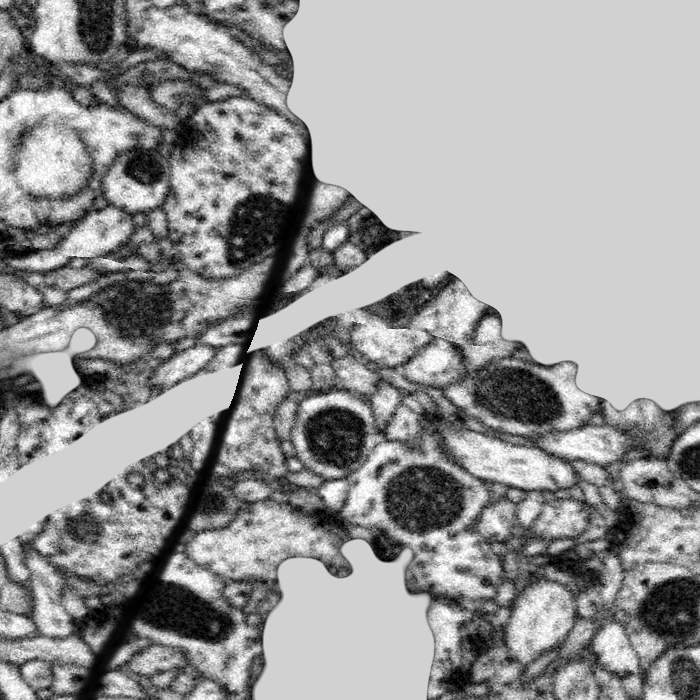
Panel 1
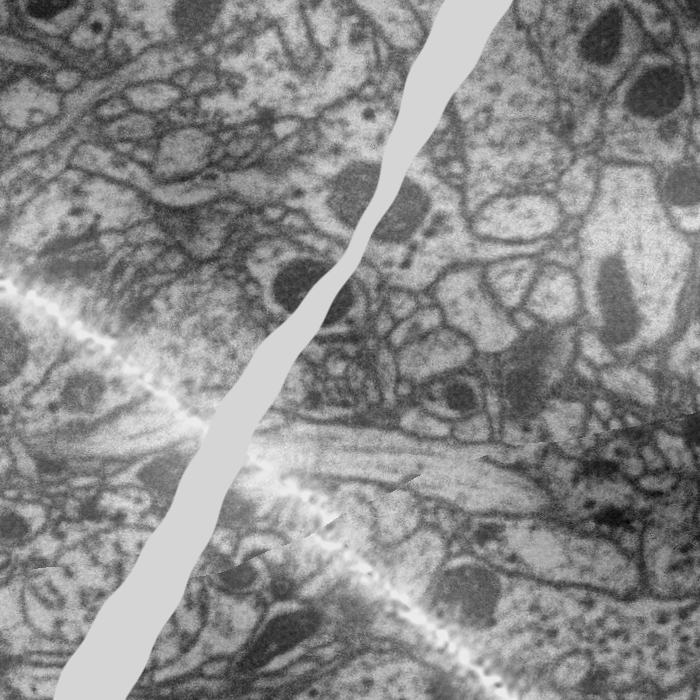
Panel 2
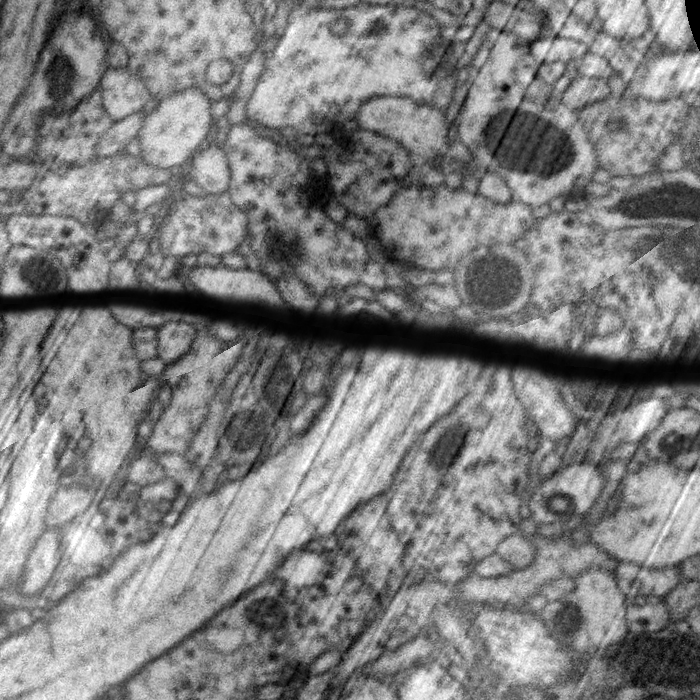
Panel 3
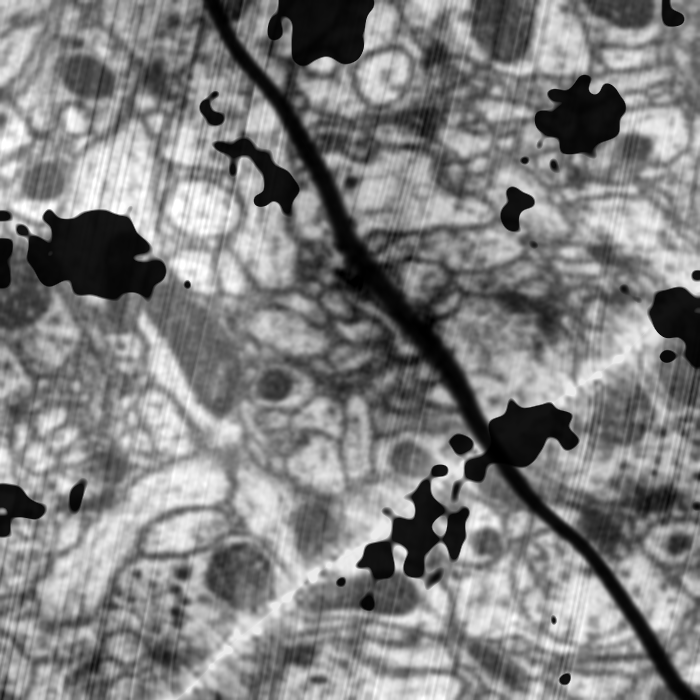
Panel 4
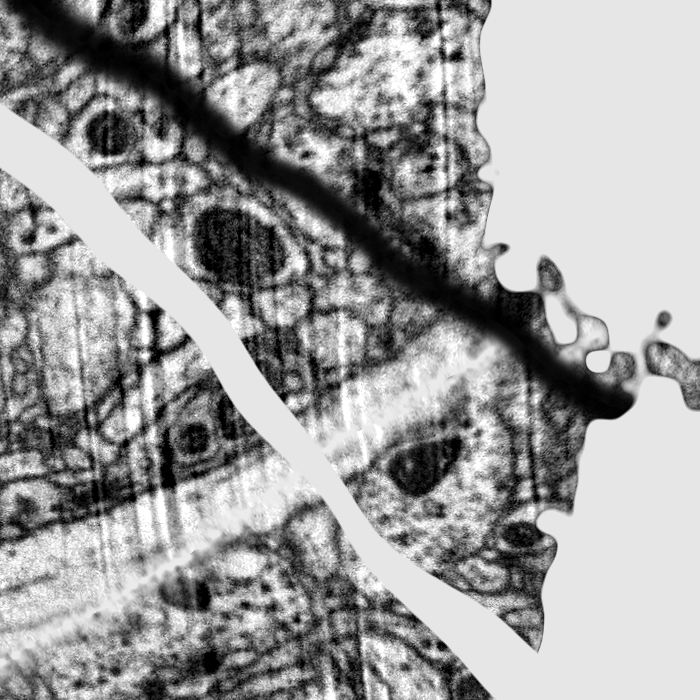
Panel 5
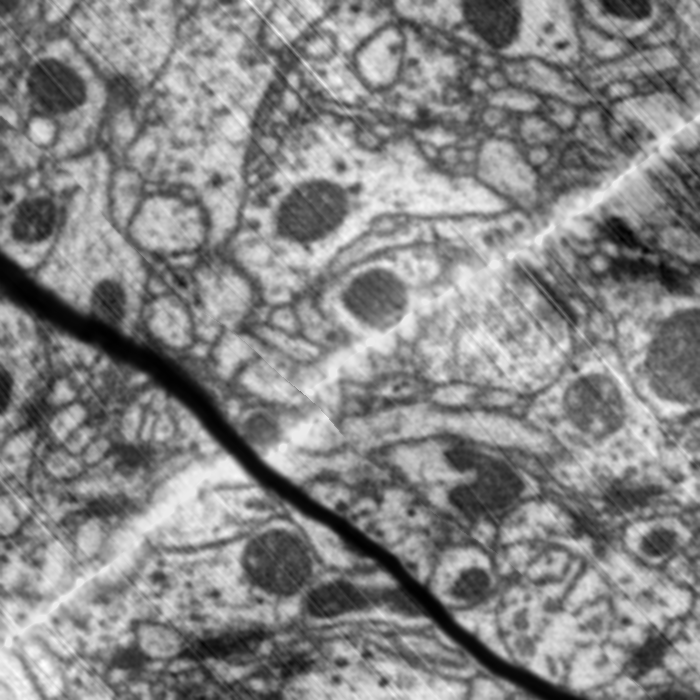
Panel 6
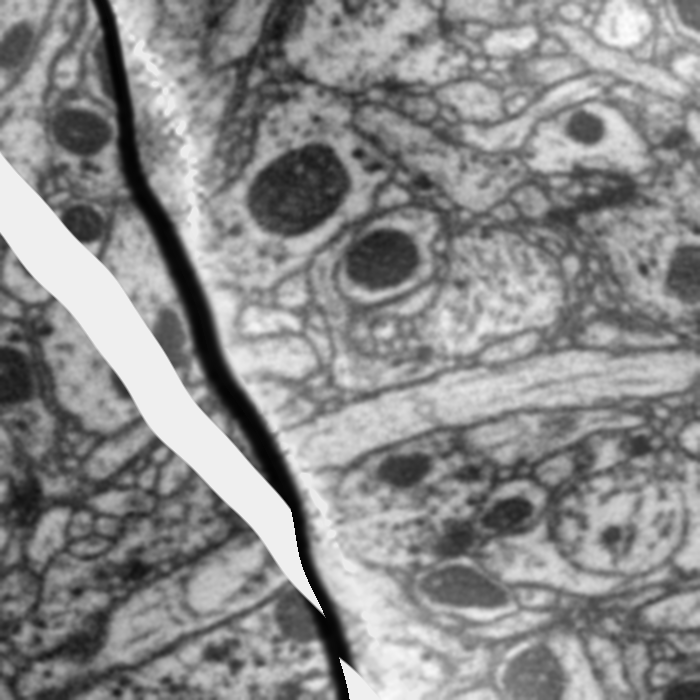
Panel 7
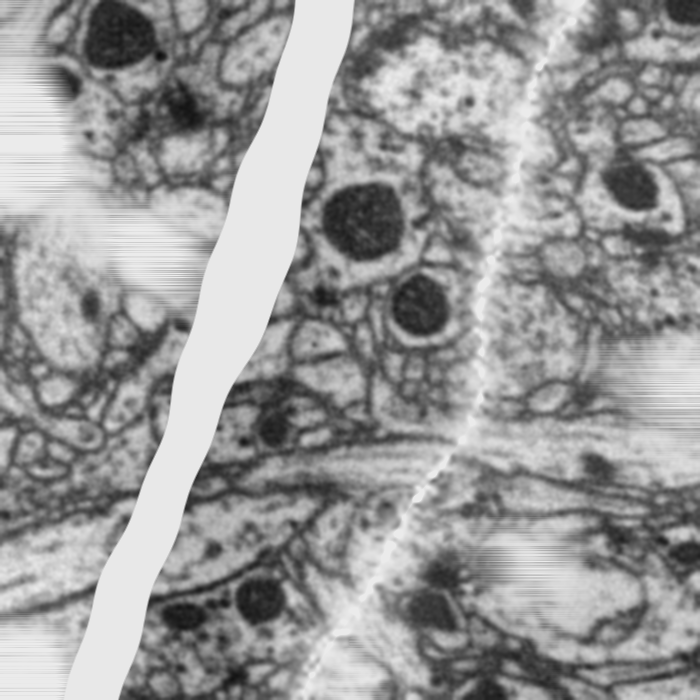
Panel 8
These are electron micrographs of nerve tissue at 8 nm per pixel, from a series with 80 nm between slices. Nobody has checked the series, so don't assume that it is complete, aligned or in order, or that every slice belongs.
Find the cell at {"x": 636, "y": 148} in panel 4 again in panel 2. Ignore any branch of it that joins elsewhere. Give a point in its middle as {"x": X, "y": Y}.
{"x": 22, "y": 103}

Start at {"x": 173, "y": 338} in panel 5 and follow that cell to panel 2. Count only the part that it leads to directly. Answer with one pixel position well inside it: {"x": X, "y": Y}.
{"x": 554, "y": 302}

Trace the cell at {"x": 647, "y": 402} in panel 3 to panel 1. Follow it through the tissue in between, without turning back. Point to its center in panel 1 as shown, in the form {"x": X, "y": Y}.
{"x": 103, "y": 229}

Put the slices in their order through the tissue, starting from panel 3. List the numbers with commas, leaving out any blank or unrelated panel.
3, 5, 1, 8, 7, 2, 6, 4

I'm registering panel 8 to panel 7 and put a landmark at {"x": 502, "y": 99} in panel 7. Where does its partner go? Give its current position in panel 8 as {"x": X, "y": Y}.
{"x": 568, "y": 151}

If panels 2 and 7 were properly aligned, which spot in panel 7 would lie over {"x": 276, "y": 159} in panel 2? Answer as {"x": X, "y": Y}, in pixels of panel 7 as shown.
{"x": 393, "y": 126}

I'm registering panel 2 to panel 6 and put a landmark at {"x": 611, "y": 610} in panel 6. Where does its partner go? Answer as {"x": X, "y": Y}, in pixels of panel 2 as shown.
{"x": 20, "y": 594}

